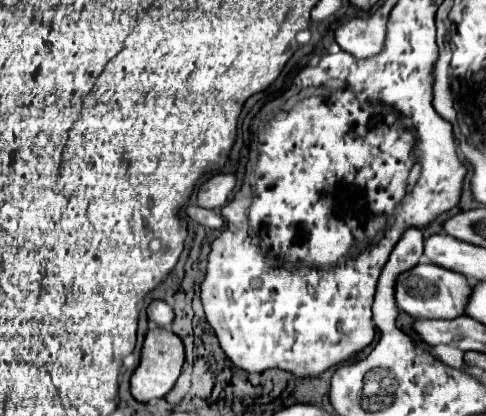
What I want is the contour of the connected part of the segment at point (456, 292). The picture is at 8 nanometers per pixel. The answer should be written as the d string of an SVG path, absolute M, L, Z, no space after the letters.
M418 264L412 270L402 272L396 278L394 298L402 312L412 318L456 318L460 316L460 304L464 304L464 296L468 296L470 284L458 272L448 272L436 264Z

